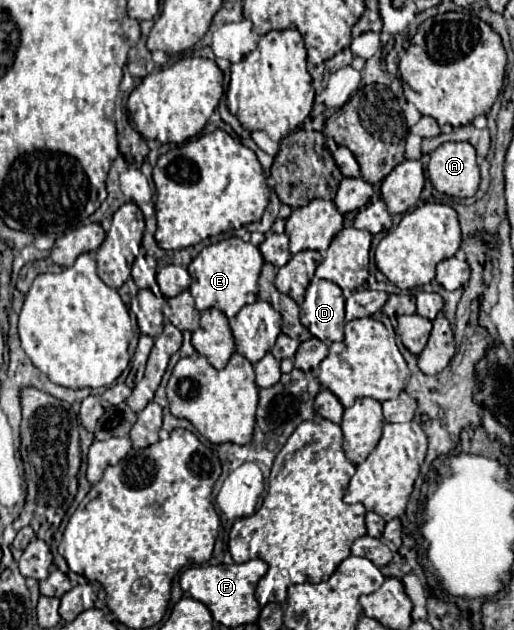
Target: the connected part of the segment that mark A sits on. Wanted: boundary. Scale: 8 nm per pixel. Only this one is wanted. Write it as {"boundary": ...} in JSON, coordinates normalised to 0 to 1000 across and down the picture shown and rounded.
{"boundary":[[[862,227],[839,243],[839,290],[877,313],[920,313],[932,297],[932,262],[912,227]]]}

